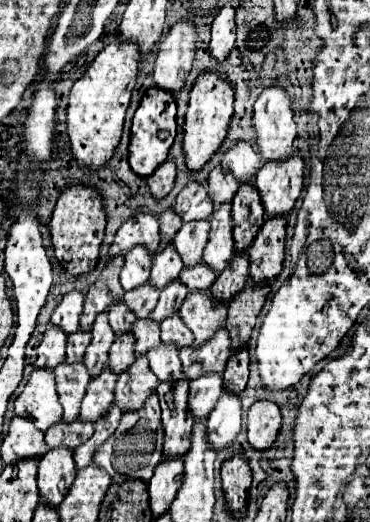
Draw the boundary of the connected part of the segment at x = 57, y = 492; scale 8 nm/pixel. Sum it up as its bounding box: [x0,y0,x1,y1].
[37,446,77,506]

